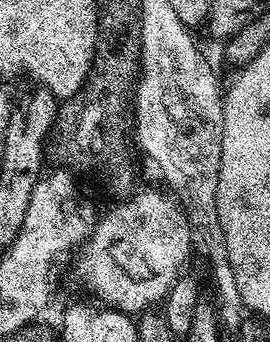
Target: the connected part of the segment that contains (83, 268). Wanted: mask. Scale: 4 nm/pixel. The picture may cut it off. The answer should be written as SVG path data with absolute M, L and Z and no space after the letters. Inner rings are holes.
M143 191L131 196L126 201L114 204L115 208L107 216L96 222L91 230L90 239L78 248L79 260L75 263L75 271L79 274L79 283L91 295L96 295L102 306L112 311L122 311L132 317L146 312L154 303L162 304L170 293L176 279L180 277L187 258L191 255L193 230L187 223L187 217L179 199L174 194L163 191Z

